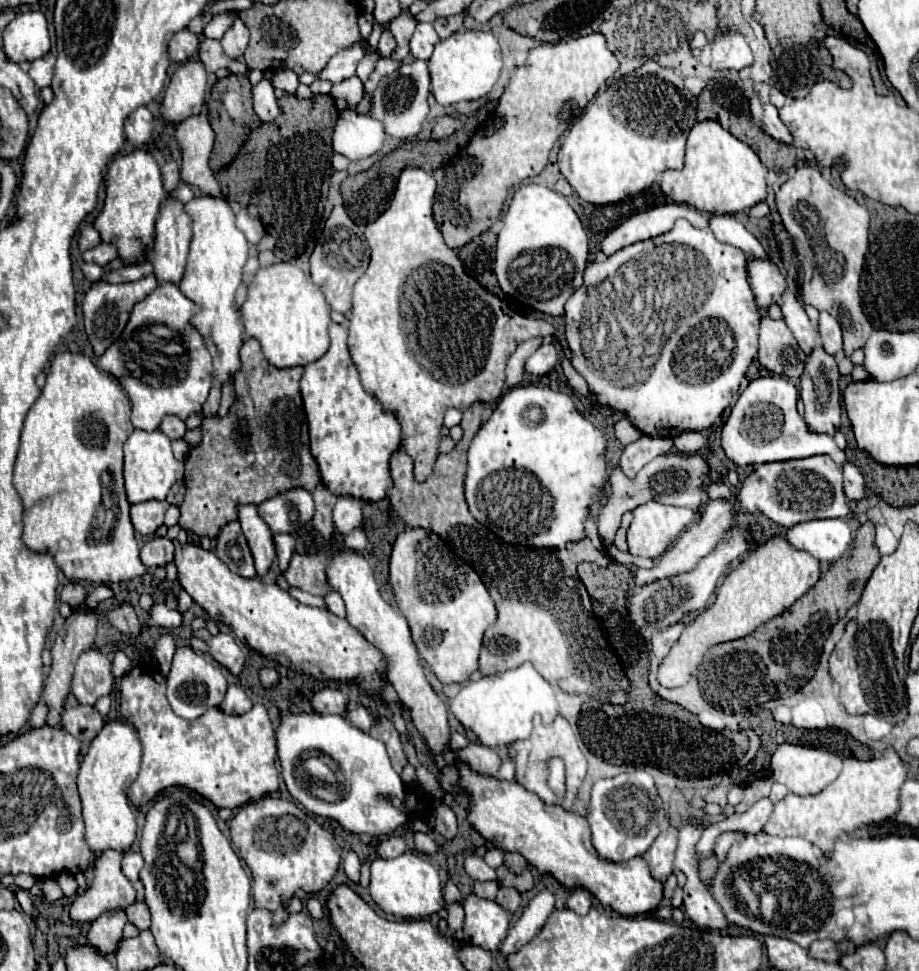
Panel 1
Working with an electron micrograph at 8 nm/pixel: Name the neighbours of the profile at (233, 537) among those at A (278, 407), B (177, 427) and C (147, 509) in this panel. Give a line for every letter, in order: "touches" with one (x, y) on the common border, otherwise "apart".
A: touches (223, 525)
B: apart
C: apart

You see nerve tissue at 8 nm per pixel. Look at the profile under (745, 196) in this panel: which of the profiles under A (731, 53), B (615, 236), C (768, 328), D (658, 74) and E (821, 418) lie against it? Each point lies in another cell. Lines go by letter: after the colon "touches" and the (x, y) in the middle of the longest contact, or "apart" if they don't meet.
A: apart
B: touches (692, 207)
C: apart
D: touches (685, 147)
E: apart

